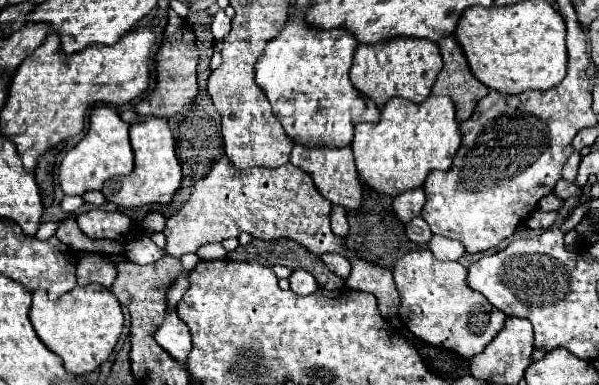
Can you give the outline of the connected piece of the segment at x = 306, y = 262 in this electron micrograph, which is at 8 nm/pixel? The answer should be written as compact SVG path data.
M253 239L249 245L239 245L235 251L227 255L233 261L259 261L261 265L275 267L275 265L285 265L287 269L305 269L309 271L321 289L341 289L343 279L331 273L325 263L313 253L309 253L305 247L291 239L275 239L275 241L261 241Z

